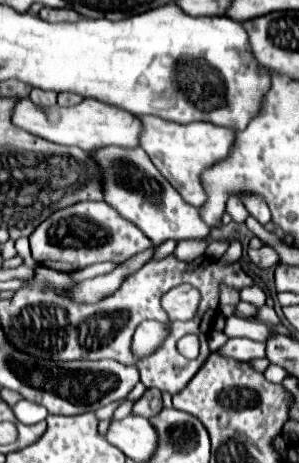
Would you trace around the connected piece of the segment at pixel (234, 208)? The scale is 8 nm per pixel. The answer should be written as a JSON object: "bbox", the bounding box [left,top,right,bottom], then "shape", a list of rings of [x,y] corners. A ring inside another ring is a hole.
{"bbox":[227,198,249,222],"shape":[[[229,198],[229,200],[227,200],[227,212],[231,214],[231,218],[233,218],[235,222],[245,222],[245,218],[249,216],[247,208],[241,204],[239,198]]]}

